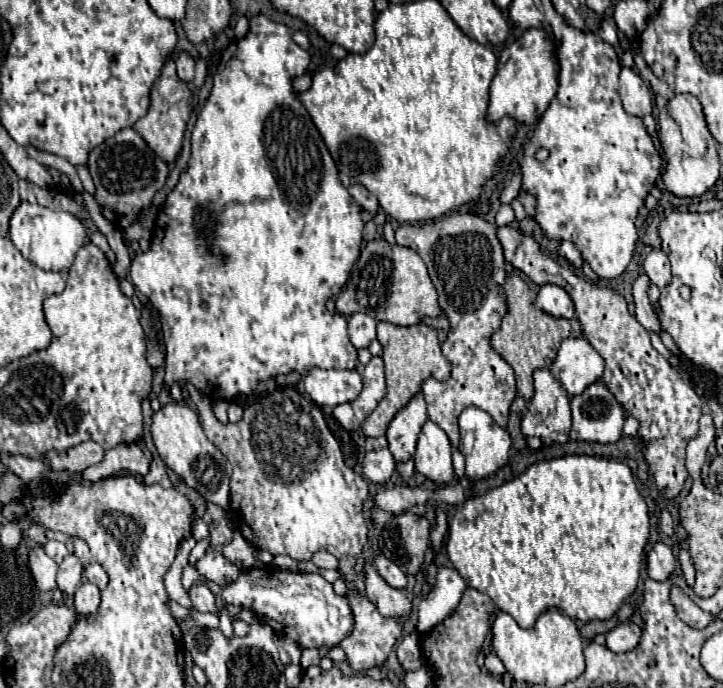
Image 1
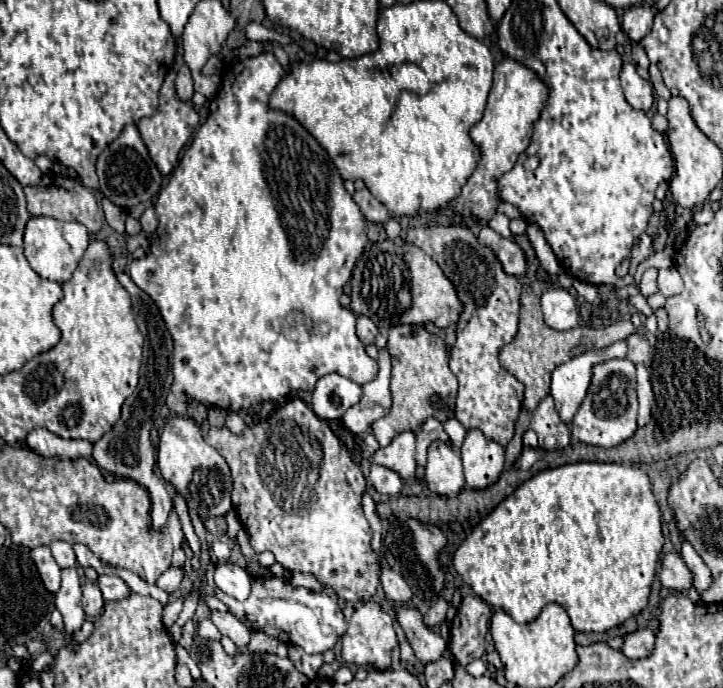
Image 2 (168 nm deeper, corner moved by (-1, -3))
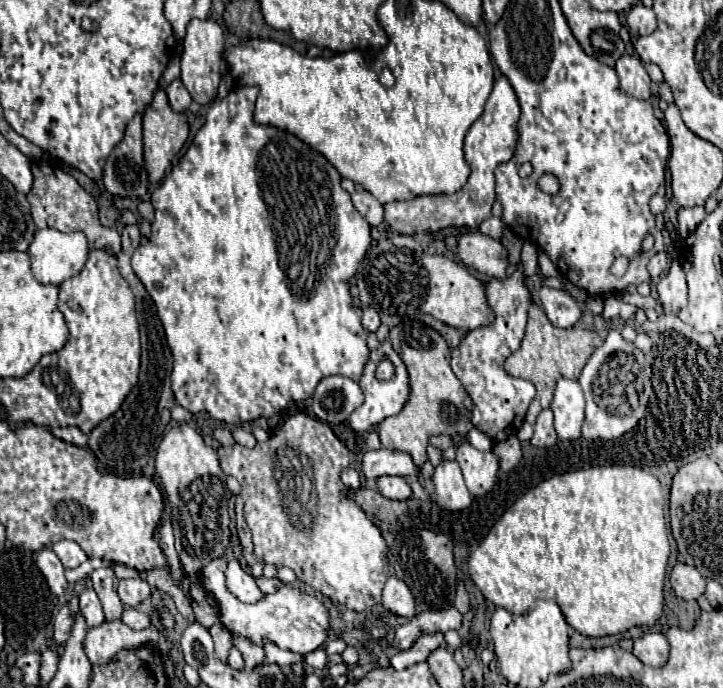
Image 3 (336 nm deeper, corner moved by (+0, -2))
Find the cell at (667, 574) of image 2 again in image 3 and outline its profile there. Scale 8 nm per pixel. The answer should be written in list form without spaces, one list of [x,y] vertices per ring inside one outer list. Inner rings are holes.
[[[686,563],[674,565],[670,573],[670,583],[674,593],[682,599],[698,599],[700,595],[704,595],[704,589],[706,589],[706,579]]]

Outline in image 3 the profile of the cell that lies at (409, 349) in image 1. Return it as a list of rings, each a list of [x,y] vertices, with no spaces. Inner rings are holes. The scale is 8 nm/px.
[[[422,321],[400,323],[390,329],[390,341],[408,367],[412,393],[406,407],[398,415],[388,417],[378,425],[378,435],[386,449],[406,451],[414,459],[416,467],[422,467],[430,437],[456,433],[468,435],[468,431],[474,427],[470,421],[472,399],[468,397],[460,379],[454,375],[450,367],[450,347],[436,329],[424,325]]]

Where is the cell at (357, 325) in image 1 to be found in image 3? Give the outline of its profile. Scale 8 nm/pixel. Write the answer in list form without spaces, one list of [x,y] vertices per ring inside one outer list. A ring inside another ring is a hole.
[[[364,307],[362,325],[364,325],[366,331],[376,331],[380,327],[380,315],[378,315],[378,311],[372,309],[372,307]]]

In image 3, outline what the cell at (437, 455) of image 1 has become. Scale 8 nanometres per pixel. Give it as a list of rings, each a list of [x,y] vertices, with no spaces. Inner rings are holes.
[[[442,461],[434,471],[436,503],[448,511],[462,511],[470,507],[470,491],[462,479],[460,467],[456,461]]]

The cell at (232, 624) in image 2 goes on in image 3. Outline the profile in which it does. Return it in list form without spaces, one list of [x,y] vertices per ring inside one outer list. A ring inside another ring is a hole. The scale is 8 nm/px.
[[[234,639],[234,647],[238,647],[242,651],[248,671],[252,671],[252,669],[256,669],[256,667],[260,667],[264,663],[264,657],[266,657],[264,649],[250,643],[248,639]]]

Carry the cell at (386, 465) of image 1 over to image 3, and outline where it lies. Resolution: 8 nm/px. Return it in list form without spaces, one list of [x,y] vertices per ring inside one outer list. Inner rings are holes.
[[[382,477],[376,483],[386,499],[408,499],[412,495],[412,489],[404,477]]]

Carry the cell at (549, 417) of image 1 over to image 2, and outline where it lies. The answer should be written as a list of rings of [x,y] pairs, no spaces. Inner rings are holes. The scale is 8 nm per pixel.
[[[545,396],[537,410],[531,416],[529,428],[537,434],[539,438],[539,448],[541,450],[555,450],[555,448],[565,448],[569,444],[571,432],[569,426],[559,418],[553,398]]]

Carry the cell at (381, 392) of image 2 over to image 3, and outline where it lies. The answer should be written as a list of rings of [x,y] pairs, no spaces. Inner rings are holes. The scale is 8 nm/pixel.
[[[382,341],[378,349],[370,351],[370,357],[368,357],[368,363],[364,367],[364,373],[360,377],[360,387],[366,395],[364,403],[360,407],[356,407],[350,415],[350,427],[356,431],[356,433],[366,433],[366,431],[372,431],[380,421],[384,421],[386,417],[390,415],[396,415],[402,411],[402,407],[406,405],[408,397],[410,397],[410,381],[408,381],[408,371],[406,371],[406,365],[404,361],[400,359],[400,355],[392,349],[392,343],[390,341]],[[382,355],[390,355],[390,361],[394,363],[396,367],[396,377],[390,379],[390,381],[380,381],[374,377],[374,371],[376,371],[376,365],[378,365],[378,359],[382,359]]]

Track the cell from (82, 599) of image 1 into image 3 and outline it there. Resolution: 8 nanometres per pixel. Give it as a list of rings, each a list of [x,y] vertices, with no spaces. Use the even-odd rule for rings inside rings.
[[[90,585],[80,595],[80,609],[82,609],[82,615],[84,615],[88,627],[98,627],[104,623],[104,611],[102,611],[100,599]]]

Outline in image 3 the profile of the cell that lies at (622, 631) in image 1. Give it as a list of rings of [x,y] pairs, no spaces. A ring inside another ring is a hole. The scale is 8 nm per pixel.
[[[646,633],[634,641],[632,653],[650,667],[662,667],[670,657],[670,643],[662,633]]]

